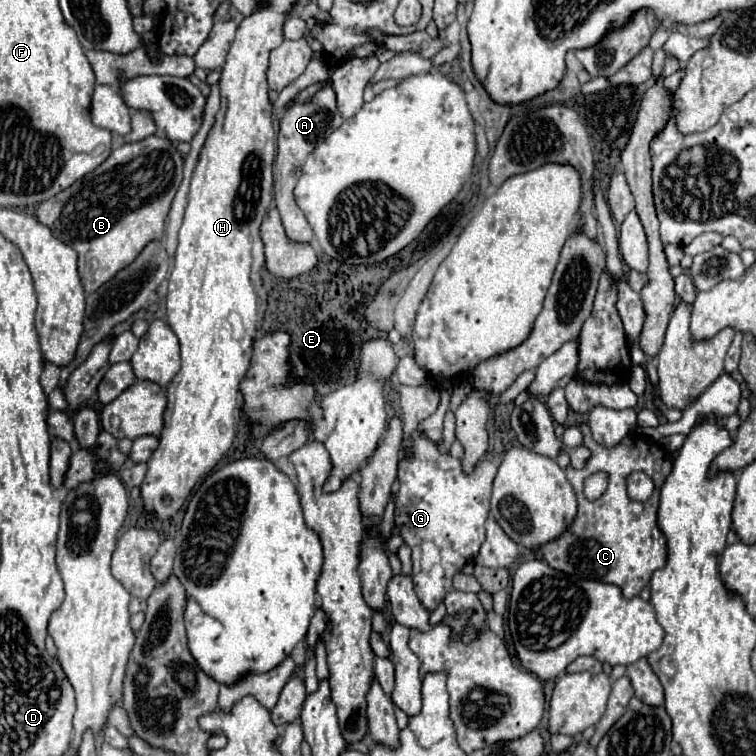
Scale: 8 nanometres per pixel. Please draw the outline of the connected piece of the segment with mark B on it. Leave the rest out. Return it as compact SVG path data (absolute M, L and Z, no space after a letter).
M147 137L137 143L127 143L117 149L103 161L95 171L55 195L53 207L47 211L47 203L41 203L35 209L37 221L49 225L53 235L59 241L65 241L79 255L79 277L85 287L85 293L95 293L105 281L111 281L125 265L131 265L137 259L137 253L149 245L149 241L161 241L165 231L165 217L171 209L173 197L183 179L183 157L177 153L177 147L167 137Z

